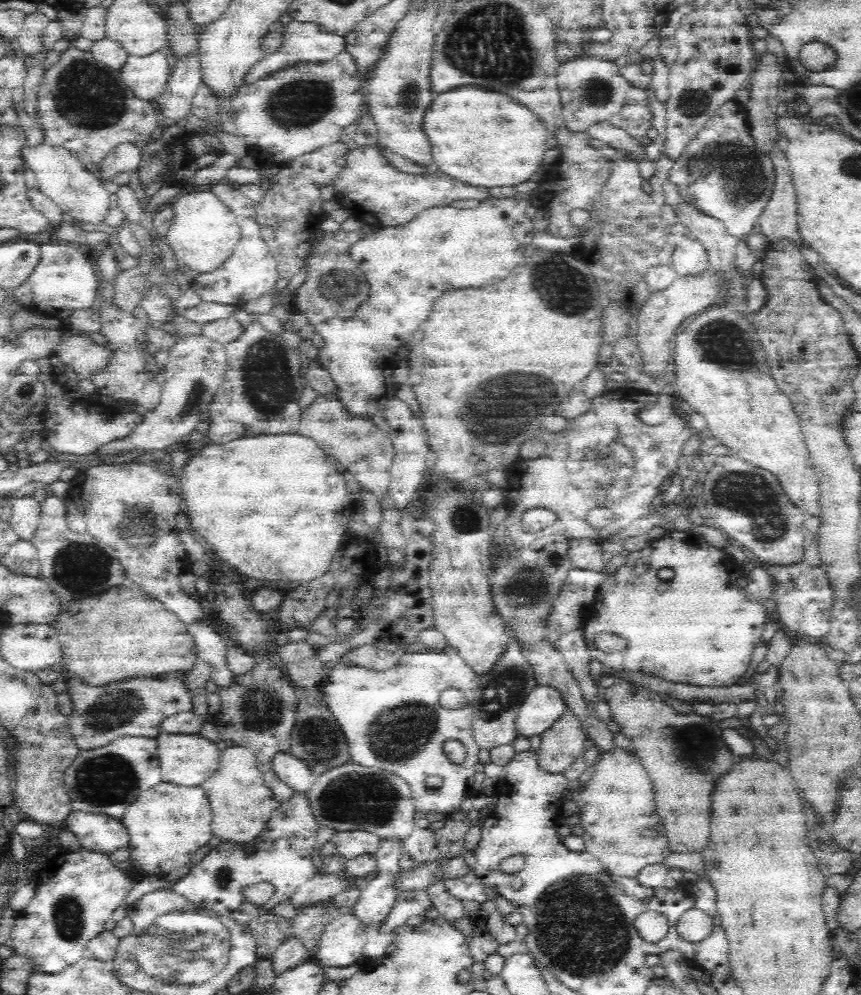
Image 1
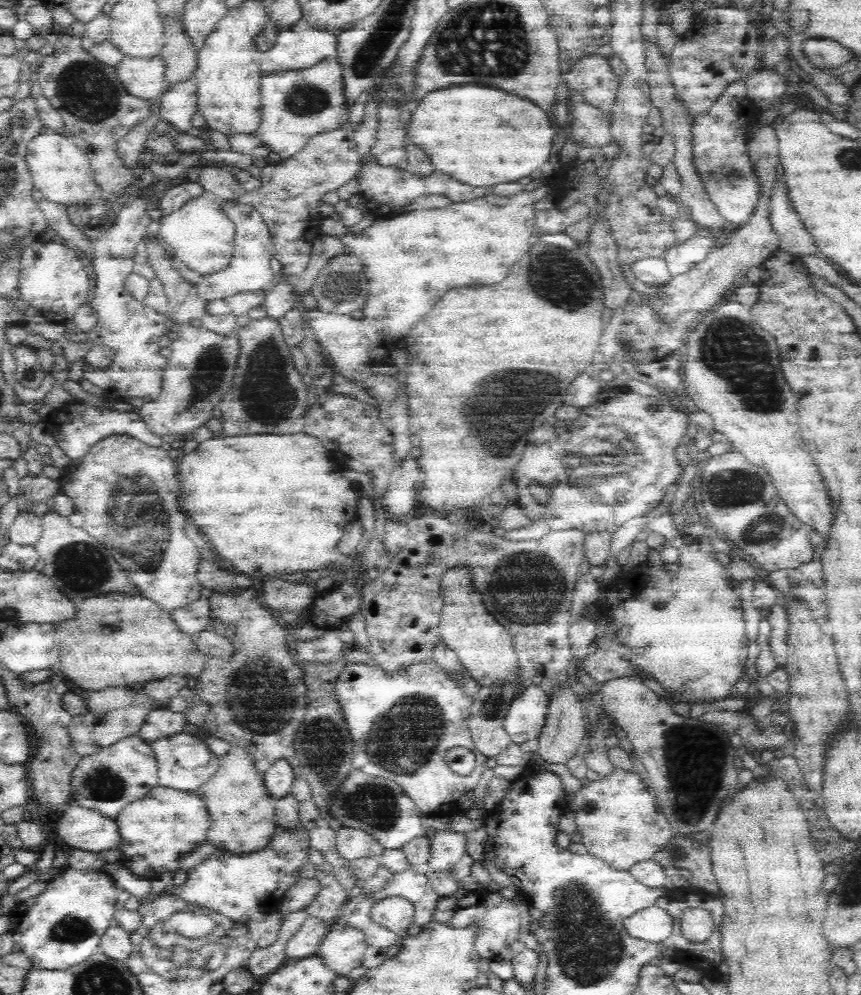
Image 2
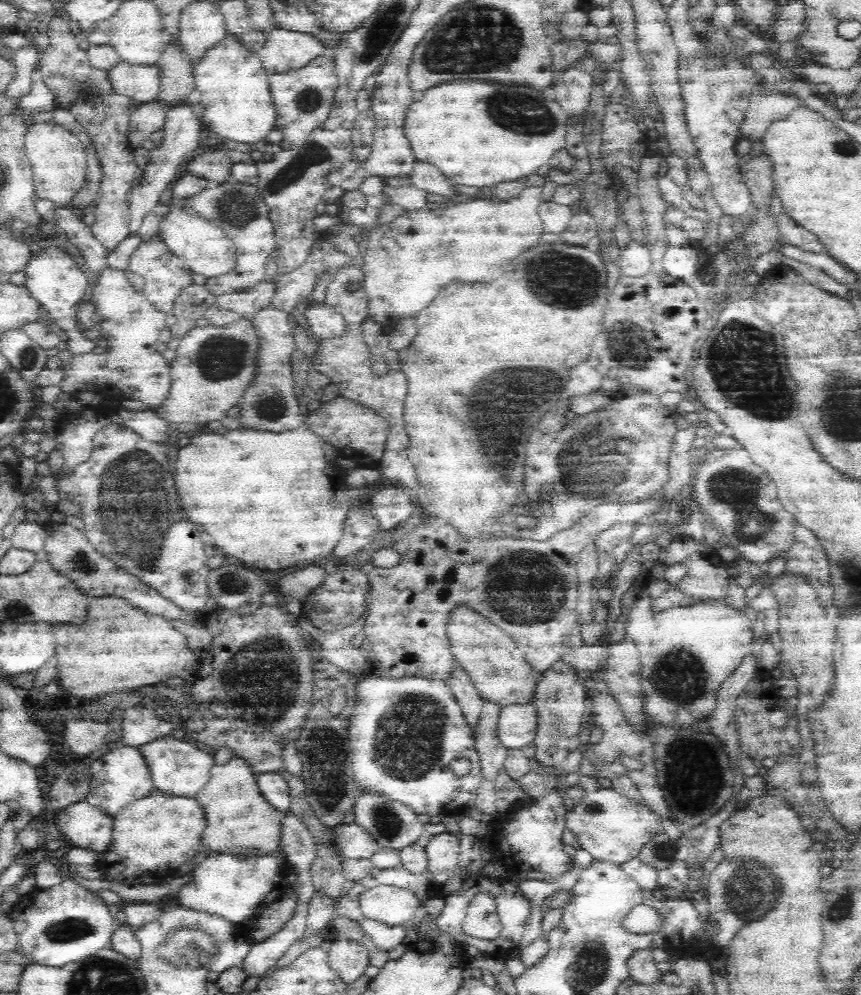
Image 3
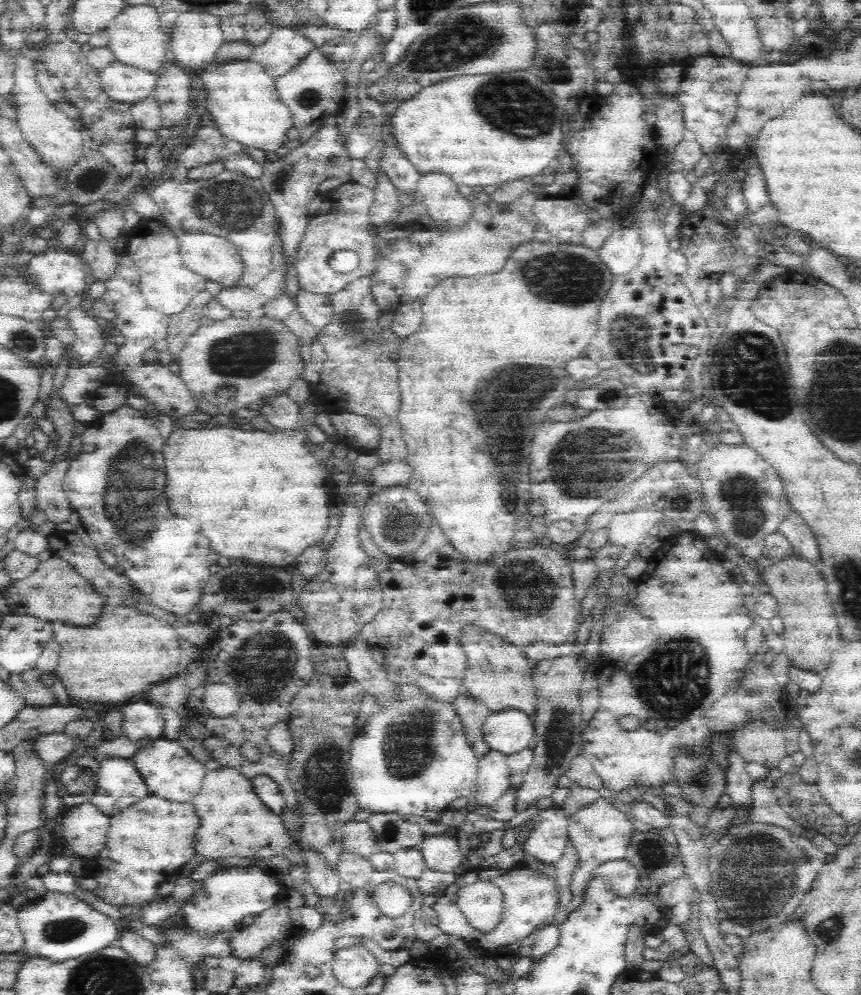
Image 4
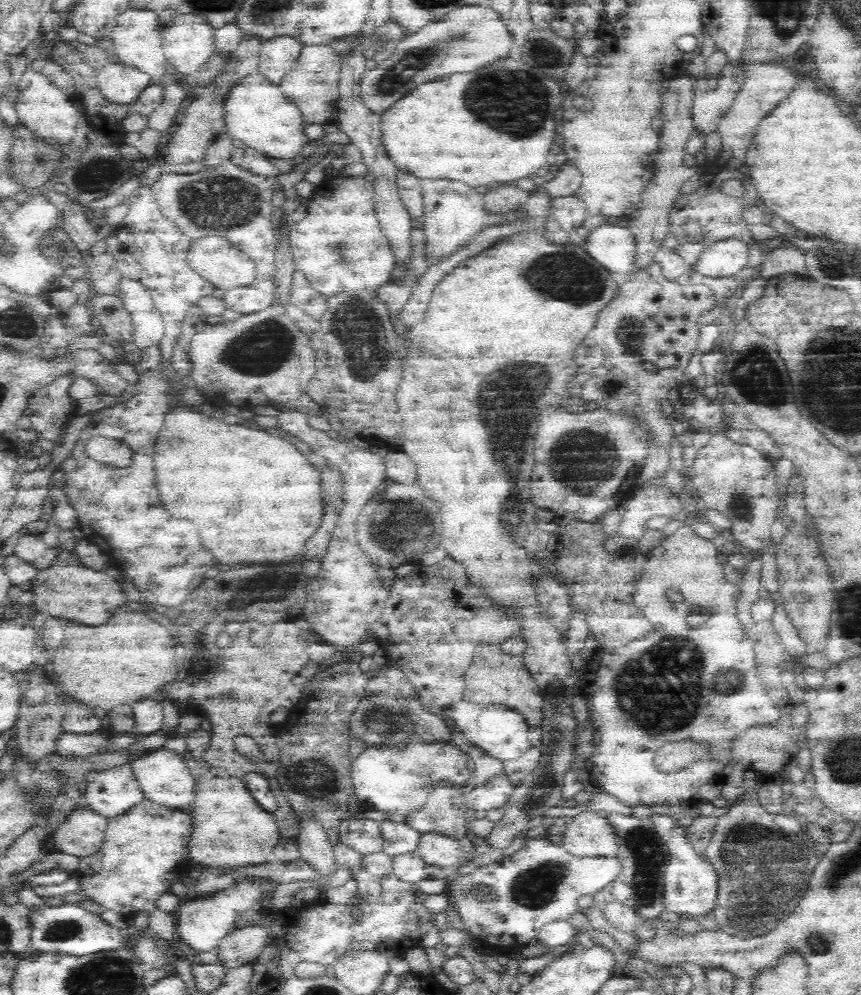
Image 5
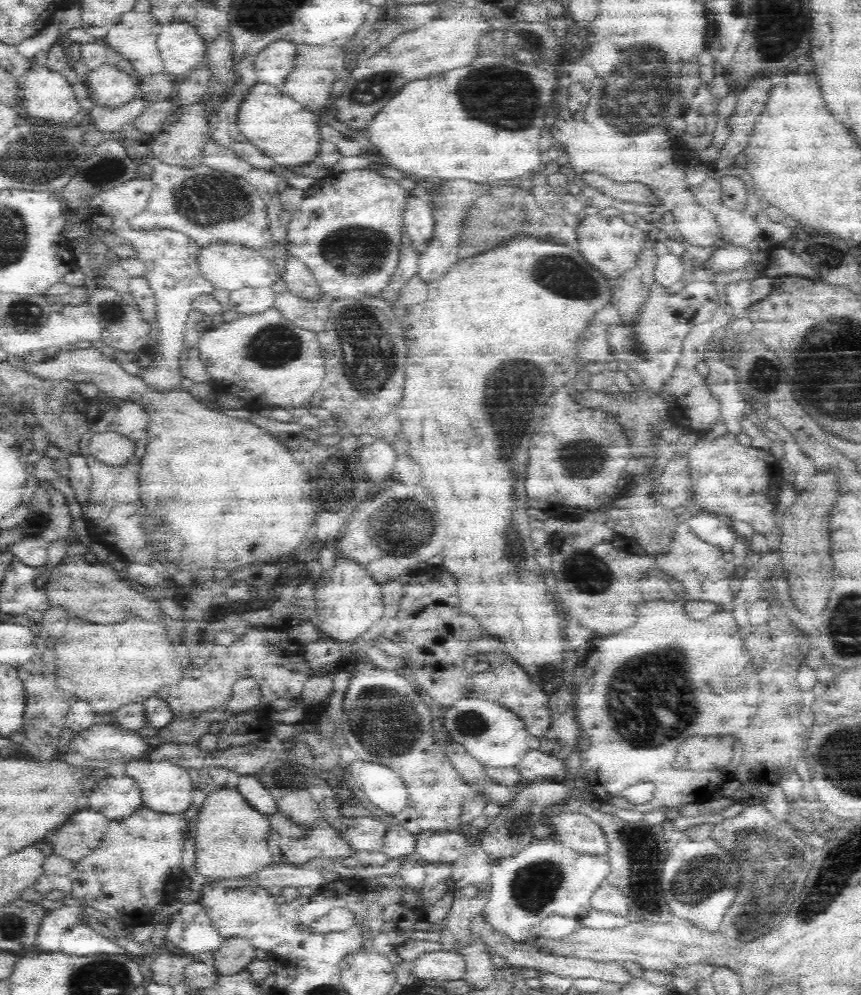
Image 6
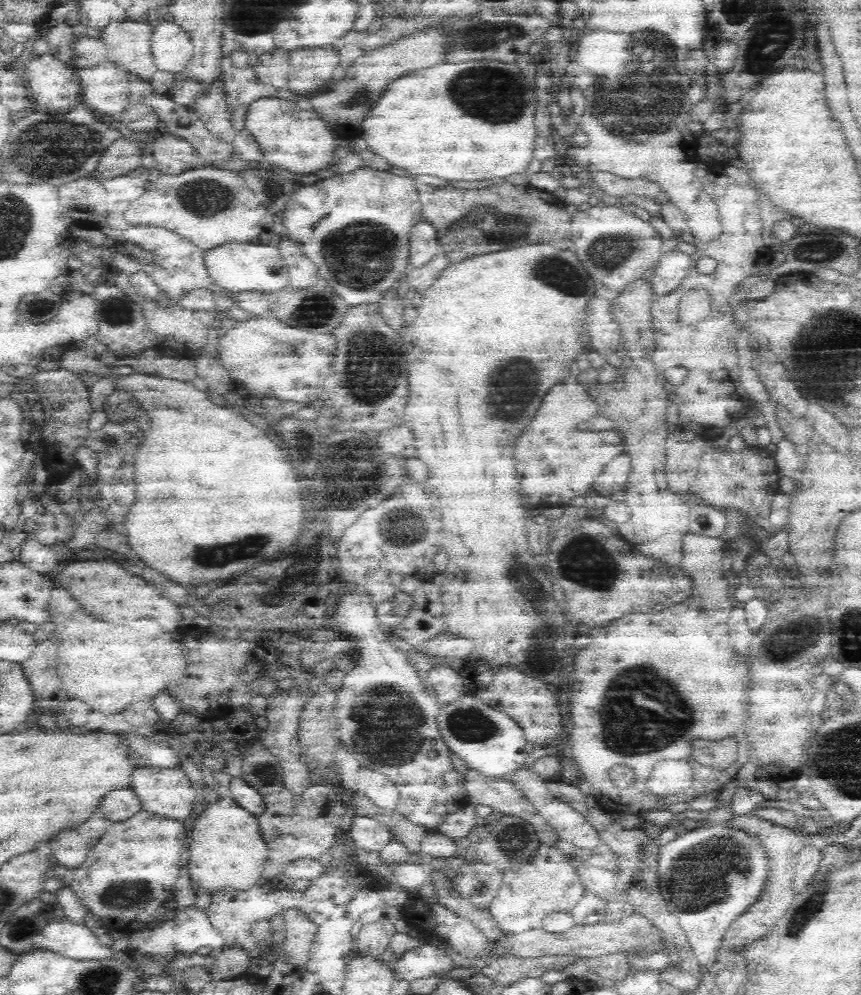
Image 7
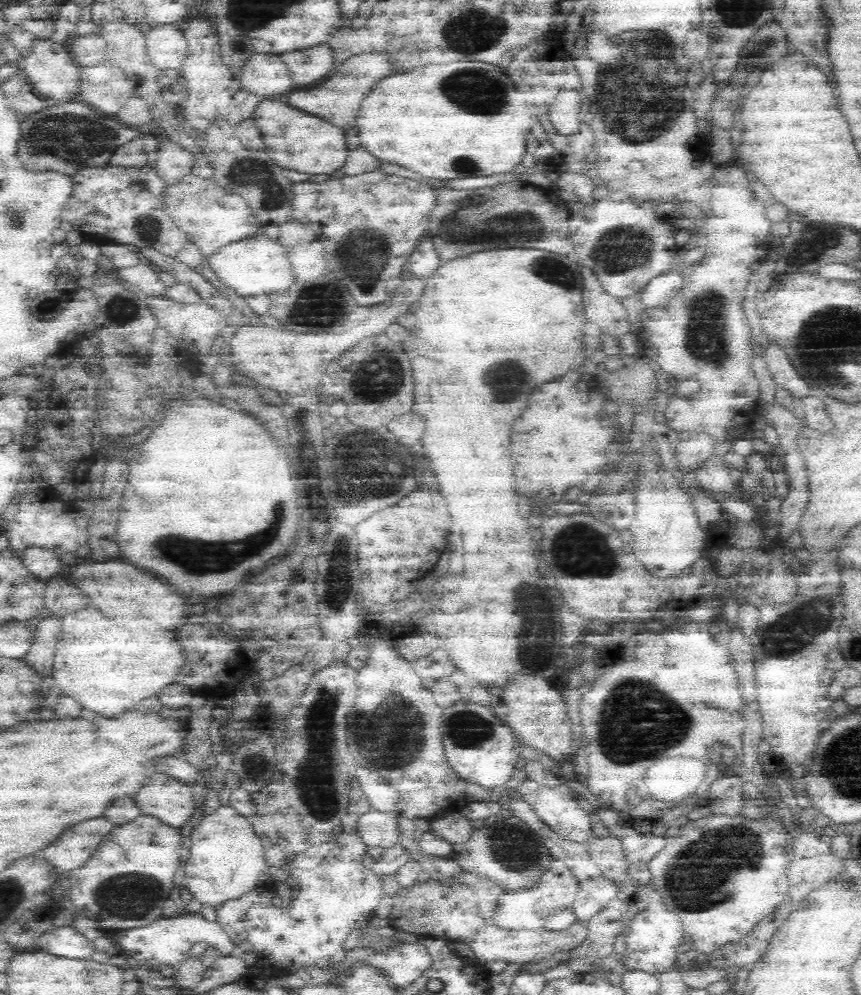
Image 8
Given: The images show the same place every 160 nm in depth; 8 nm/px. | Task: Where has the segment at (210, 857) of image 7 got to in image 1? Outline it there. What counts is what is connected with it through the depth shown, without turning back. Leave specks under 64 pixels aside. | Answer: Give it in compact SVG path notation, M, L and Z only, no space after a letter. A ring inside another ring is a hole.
M244 746L222 748L218 771L199 787L208 794L210 800L212 836L238 846L254 842L266 828L272 814L279 808L271 789L264 784L256 756Z

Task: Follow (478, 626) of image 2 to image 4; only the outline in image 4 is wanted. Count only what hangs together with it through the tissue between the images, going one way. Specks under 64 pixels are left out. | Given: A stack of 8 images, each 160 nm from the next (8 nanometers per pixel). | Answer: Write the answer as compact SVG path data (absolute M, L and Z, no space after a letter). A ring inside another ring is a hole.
M475 626L464 628L460 641L468 659L461 686L463 693L487 706L491 713L516 709L532 718L536 712L533 668L530 666L531 661L522 656L521 647L516 648L516 645Z

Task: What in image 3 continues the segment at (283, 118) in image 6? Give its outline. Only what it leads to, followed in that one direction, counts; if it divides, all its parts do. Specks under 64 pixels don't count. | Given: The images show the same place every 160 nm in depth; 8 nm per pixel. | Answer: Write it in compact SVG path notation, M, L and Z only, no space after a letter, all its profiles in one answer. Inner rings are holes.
M226 36L220 44L208 50L203 60L198 65L193 65L195 88L199 90L199 103L203 110L203 122L209 128L224 138L224 143L229 140L244 144L258 144L268 138L268 133L276 129L278 115L276 105L272 101L269 74L257 54L248 52L239 41L240 36Z

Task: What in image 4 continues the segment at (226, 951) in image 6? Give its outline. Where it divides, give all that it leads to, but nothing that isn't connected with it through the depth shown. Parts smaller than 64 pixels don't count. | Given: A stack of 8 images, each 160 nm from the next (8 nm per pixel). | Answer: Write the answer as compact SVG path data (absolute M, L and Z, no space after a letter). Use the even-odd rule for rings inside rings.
M282 902L277 903L235 932L229 940L231 955L238 960L257 958L264 948L279 944L290 927L289 908Z

